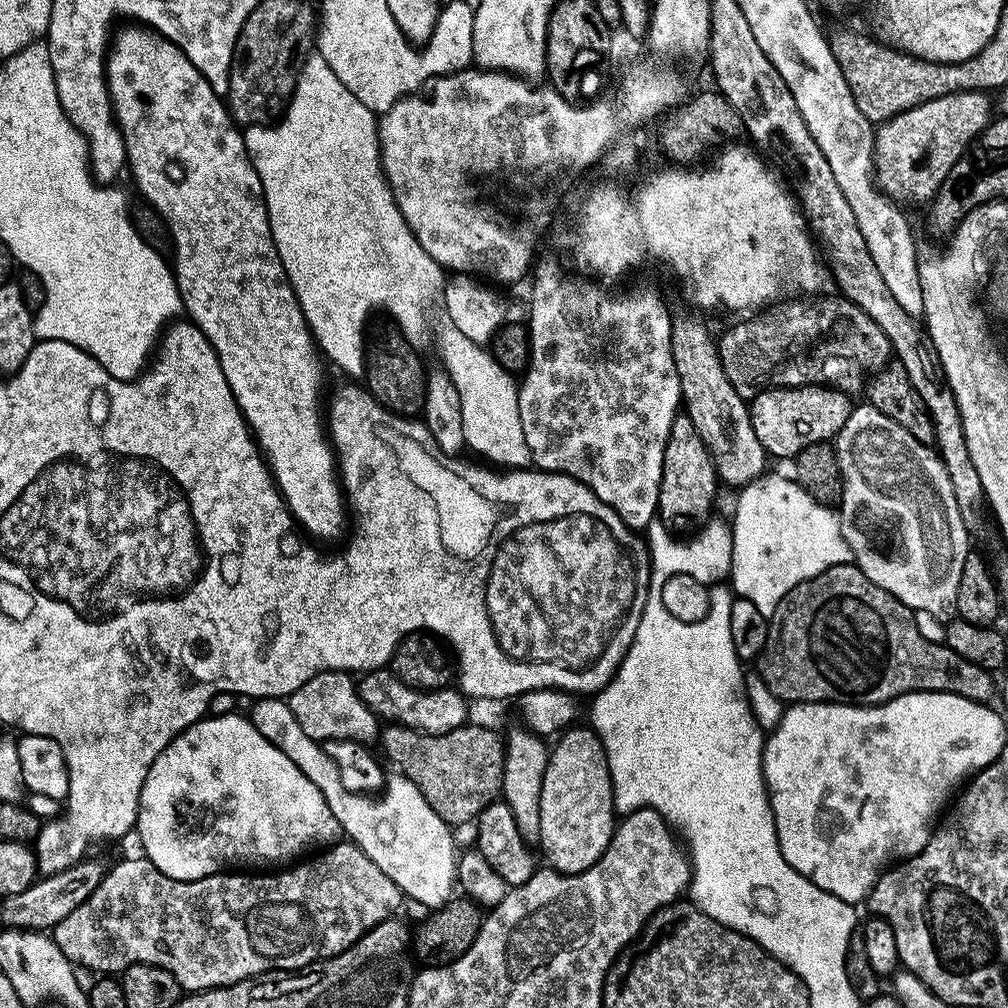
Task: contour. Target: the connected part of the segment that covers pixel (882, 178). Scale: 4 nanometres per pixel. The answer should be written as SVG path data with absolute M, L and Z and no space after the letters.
M959 92L953 96L947 96L946 98L938 98L934 102L926 102L922 106L918 106L914 110L909 112L903 112L900 116L895 116L894 119L879 125L878 131L876 132L876 182L877 185L882 189L885 196L893 202L901 202L900 200L913 200L916 204L927 205L929 202L935 201L936 197L940 195L941 188L945 184L949 183L953 179L956 167L960 164L960 159L968 152L968 147L975 145L979 141L980 137L983 136L984 131L988 129L988 125L993 123L994 120L994 104L992 104L987 95L982 92Z

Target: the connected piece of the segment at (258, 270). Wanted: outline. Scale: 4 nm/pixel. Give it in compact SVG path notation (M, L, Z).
M128 26L125 28L128 28L125 32L117 31L115 33L110 45L108 89L112 95L112 105L116 111L116 123L120 125L126 142L130 176L132 172L137 186L140 187L141 194L164 215L164 220L168 223L169 230L172 231L172 240L176 243L174 275L176 283L180 285L180 298L184 302L184 312L186 316L189 316L187 319L199 328L201 334L212 343L214 350L220 355L220 365L226 374L226 382L230 382L230 390L234 394L241 412L244 413L244 419L247 420L252 435L256 437L256 442L260 445L260 451L264 453L264 459L272 470L272 478L276 481L276 487L279 488L284 501L288 503L288 508L296 519L297 525L313 541L336 540L340 535L342 535L341 537L345 535L344 523L349 523L350 509L346 503L338 471L338 457L330 443L330 437L326 431L326 416L322 411L322 405L325 403L325 361L322 359L316 338L312 335L311 328L308 327L308 320L298 302L294 286L289 282L286 270L282 266L282 258L278 254L278 246L274 242L274 234L270 226L268 203L264 197L262 178L258 178L258 170L254 170L254 162L246 150L244 132L233 120L227 103L212 89L210 82L206 82L204 75L196 69L194 62L190 62L190 58L186 58L186 54L177 44L172 44L165 36L161 36L159 32L154 32L147 26Z

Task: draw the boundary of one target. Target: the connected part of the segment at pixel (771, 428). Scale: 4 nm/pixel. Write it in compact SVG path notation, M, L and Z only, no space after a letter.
M774 388L771 392L764 392L750 404L754 434L758 434L758 442L767 450L769 457L791 461L801 456L806 449L815 444L827 444L835 441L836 435L846 426L854 407L853 401L845 392L838 392L834 388Z

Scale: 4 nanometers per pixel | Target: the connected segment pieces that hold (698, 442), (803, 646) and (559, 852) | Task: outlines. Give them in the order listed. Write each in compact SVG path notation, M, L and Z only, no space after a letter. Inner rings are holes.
M691 415L677 416L670 430L670 442L666 446L658 520L675 534L699 533L713 519L712 507L716 504L716 488L718 489L716 464L712 461L708 447L704 445L704 439L698 434L696 423Z
M855 563L834 565L832 569L828 569L813 580L798 586L786 597L770 619L770 638L766 642L766 650L760 655L758 667L760 667L760 676L764 679L765 686L778 699L785 700L785 705L788 706L798 704L879 706L897 700L899 696L909 696L912 692L949 692L955 696L973 700L975 704L991 705L992 699L996 696L996 684L992 681L995 680L993 673L974 666L974 662L968 662L959 654L954 654L954 650L950 650L947 643L935 644L924 638L915 622L915 612L911 608L907 608L902 602L898 602L898 598L894 598L894 594L886 594L886 590L882 590L882 586L874 586L874 582L870 582L870 578L866 578L866 574L862 574L862 570L856 567Z
M573 727L555 741L556 748L554 744L546 766L546 782L542 782L542 834L539 847L544 848L544 856L548 859L545 861L563 876L577 876L598 863L615 838L618 827L608 755L602 746L599 734L593 732L591 727L580 727Z

